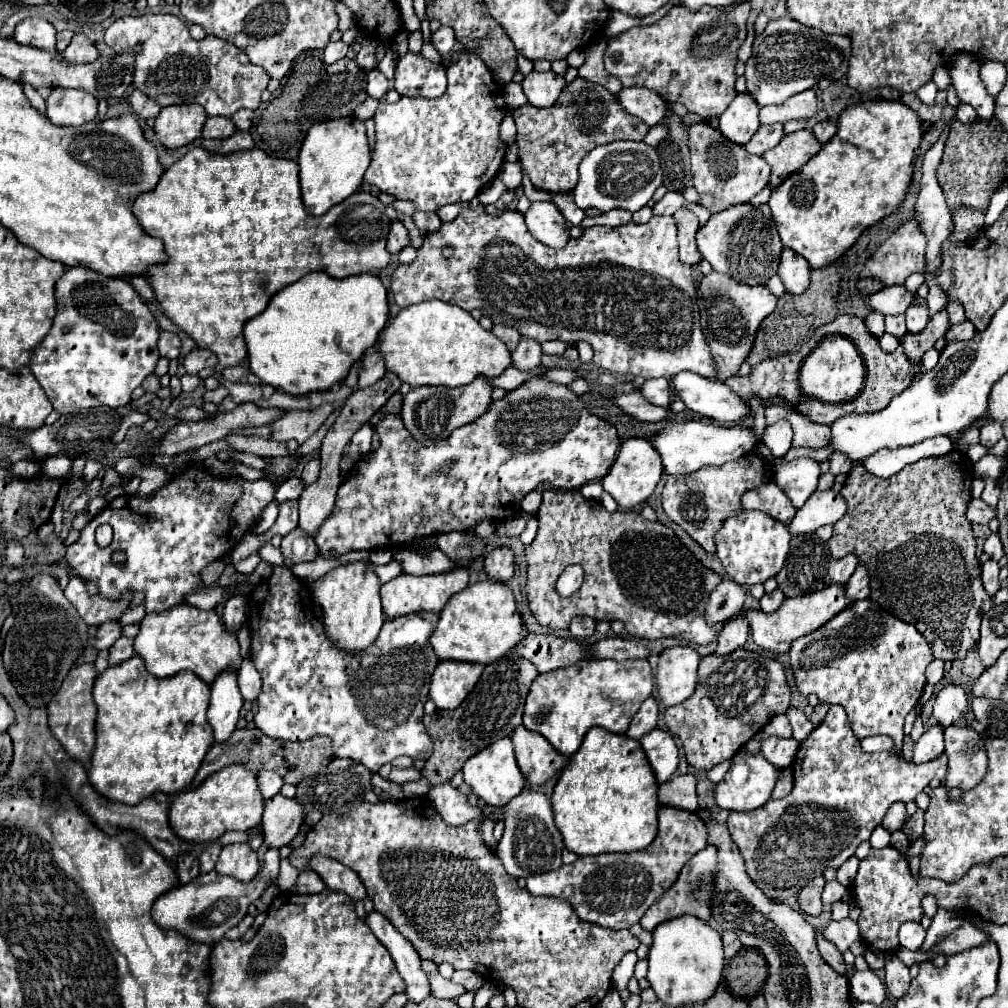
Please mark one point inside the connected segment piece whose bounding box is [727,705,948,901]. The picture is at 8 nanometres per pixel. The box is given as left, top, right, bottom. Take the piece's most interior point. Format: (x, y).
(840, 794)

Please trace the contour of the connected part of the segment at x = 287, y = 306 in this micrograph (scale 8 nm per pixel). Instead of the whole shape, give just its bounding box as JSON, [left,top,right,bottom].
[244,271,388,395]

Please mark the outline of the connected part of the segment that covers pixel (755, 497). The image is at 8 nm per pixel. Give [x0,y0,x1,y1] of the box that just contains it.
[742,481,796,525]

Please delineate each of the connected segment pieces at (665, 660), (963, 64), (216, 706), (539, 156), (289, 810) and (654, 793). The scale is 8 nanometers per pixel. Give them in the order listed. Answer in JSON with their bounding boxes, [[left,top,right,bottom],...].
[[656,647,700,707],[948,53,994,121],[208,669,242,741],[512,77,650,193],[262,795,304,849],[552,727,658,857]]

